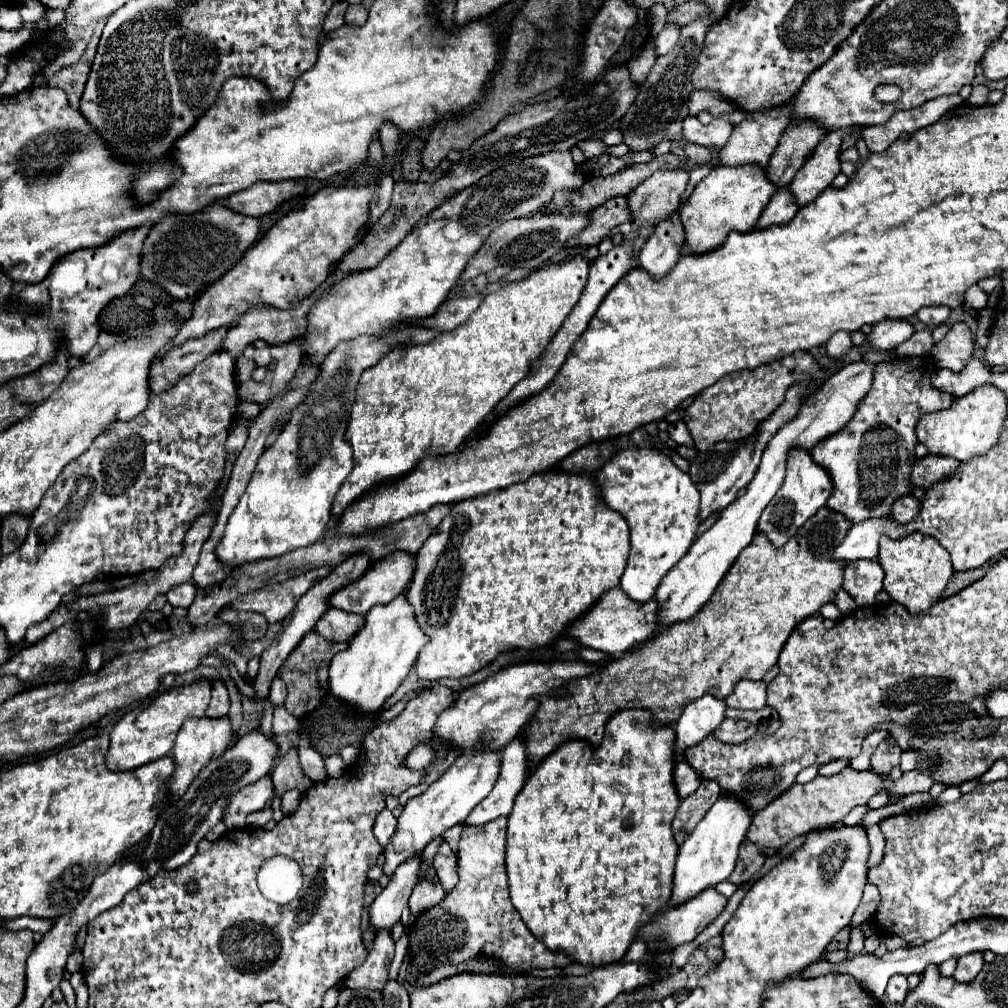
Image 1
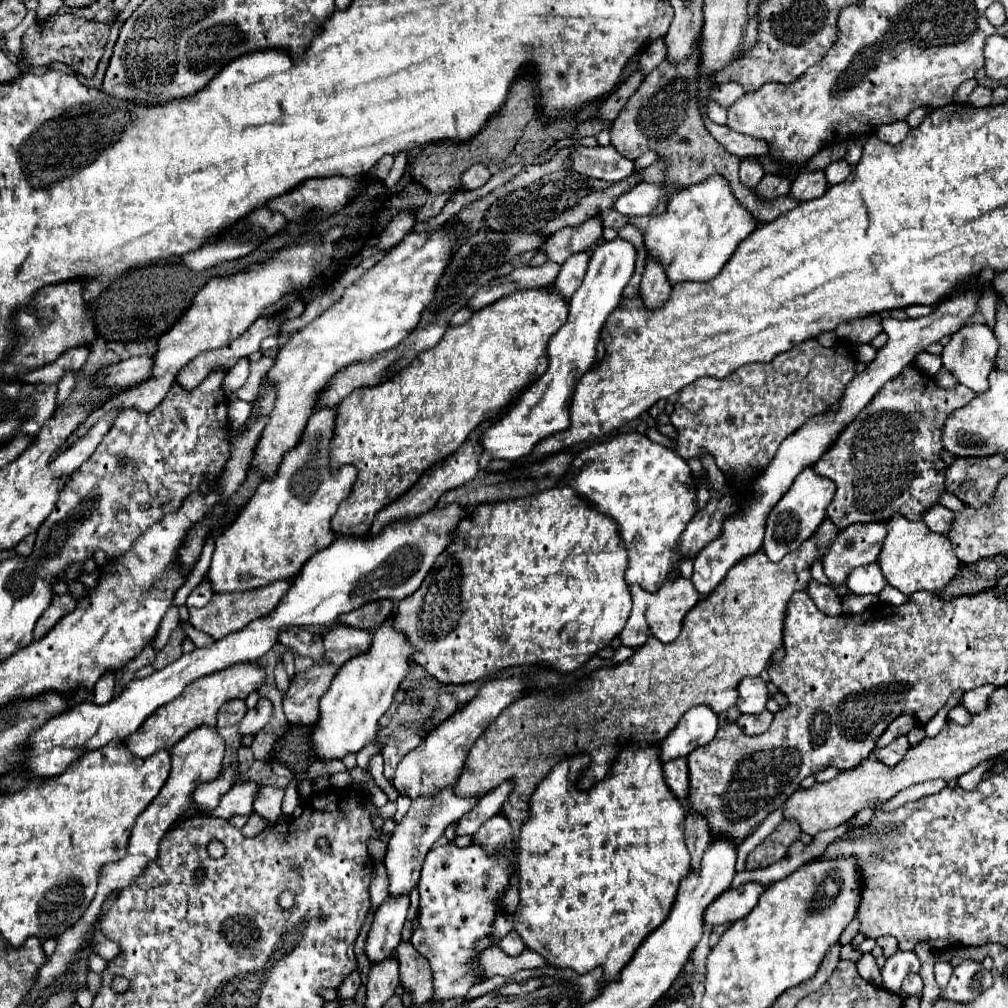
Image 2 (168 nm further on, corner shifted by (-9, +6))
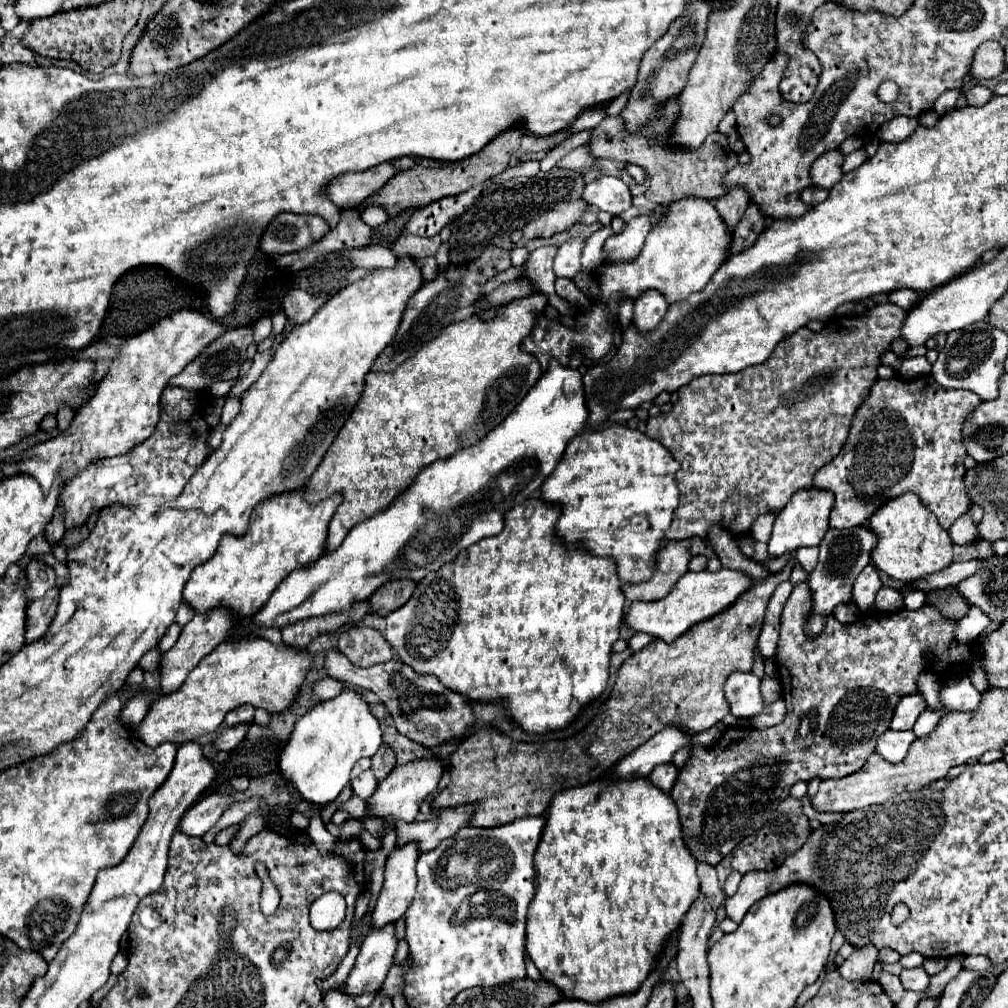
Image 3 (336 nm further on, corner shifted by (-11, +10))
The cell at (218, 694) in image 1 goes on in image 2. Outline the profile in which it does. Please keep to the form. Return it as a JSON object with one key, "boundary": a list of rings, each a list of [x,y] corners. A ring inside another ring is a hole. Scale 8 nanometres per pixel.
{"boundary":[[[230,700],[222,706],[222,710],[218,712],[218,722],[216,722],[216,728],[226,728],[226,726],[234,726],[238,724],[244,714],[246,714],[246,704],[244,700]]]}

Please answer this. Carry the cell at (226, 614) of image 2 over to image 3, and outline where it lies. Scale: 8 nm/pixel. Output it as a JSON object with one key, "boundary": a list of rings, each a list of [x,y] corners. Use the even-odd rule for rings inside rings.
{"boundary":[[[212,610],[208,614],[196,614],[180,632],[178,642],[162,656],[160,660],[160,694],[172,694],[176,692],[190,670],[194,670],[198,666],[198,662],[210,654],[220,642],[224,642],[224,638],[228,636],[232,628],[232,616],[226,610]]]}

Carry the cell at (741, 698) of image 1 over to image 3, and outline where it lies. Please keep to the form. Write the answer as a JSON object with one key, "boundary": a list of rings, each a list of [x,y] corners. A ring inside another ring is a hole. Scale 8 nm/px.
{"boundary":[[[734,672],[726,680],[726,700],[730,704],[730,714],[736,718],[752,718],[760,714],[764,708],[760,678],[752,672]]]}

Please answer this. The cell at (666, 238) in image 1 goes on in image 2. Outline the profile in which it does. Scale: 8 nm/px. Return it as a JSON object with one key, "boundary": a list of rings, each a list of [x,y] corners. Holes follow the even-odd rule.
{"boundary":[[[648,256],[646,258],[646,266],[644,266],[644,274],[642,274],[642,282],[640,282],[640,294],[646,306],[650,308],[658,308],[666,302],[666,298],[670,296],[670,282],[664,270],[664,264],[654,258]]]}

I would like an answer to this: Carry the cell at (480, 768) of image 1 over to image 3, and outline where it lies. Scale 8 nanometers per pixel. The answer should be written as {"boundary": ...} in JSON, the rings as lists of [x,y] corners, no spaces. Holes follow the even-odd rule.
{"boundary":[[[408,844],[394,848],[386,860],[386,880],[372,912],[372,928],[380,930],[388,924],[396,924],[408,910],[416,890],[416,862],[418,846]]]}

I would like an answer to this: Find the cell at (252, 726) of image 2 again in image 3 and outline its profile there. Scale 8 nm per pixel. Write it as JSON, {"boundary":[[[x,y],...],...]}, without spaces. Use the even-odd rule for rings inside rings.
{"boundary":[[[226,726],[226,728],[218,734],[218,738],[214,740],[214,748],[216,748],[216,750],[230,752],[232,748],[236,748],[236,746],[244,740],[248,728],[250,728],[250,726],[232,726],[232,728]]]}

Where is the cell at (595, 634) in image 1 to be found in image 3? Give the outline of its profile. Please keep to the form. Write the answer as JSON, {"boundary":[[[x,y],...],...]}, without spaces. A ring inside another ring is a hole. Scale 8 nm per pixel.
{"boundary":[[[722,568],[720,572],[688,572],[680,578],[680,582],[674,584],[674,588],[656,602],[632,602],[626,612],[626,624],[634,628],[636,632],[648,632],[664,642],[674,642],[678,636],[682,636],[686,630],[690,630],[694,624],[704,622],[722,610],[726,606],[732,606],[746,590],[752,586],[752,576],[740,570],[728,570]]]}

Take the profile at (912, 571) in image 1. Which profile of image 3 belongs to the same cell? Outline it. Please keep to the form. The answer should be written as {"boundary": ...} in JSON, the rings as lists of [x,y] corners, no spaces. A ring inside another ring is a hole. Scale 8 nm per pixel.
{"boundary":[[[912,492],[886,500],[870,516],[868,528],[878,536],[878,544],[870,554],[872,564],[898,582],[916,582],[952,564],[952,540],[948,532],[940,528],[938,518]]]}

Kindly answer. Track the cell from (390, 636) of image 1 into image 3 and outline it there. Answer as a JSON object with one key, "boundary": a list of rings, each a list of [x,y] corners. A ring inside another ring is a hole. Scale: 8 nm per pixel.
{"boundary":[[[344,690],[340,696],[318,704],[296,722],[280,754],[280,778],[276,780],[276,788],[292,784],[308,804],[330,804],[350,782],[352,766],[364,756],[374,756],[380,744],[382,730],[378,720],[370,714],[366,698],[352,690]]]}

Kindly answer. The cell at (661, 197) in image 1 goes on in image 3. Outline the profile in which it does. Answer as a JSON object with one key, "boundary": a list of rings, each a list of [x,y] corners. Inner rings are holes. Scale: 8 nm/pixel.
{"boundary":[[[600,176],[598,180],[588,182],[580,198],[588,202],[590,206],[596,206],[598,210],[610,212],[612,216],[632,206],[632,196],[630,196],[628,186],[620,178],[614,178],[614,176]]]}

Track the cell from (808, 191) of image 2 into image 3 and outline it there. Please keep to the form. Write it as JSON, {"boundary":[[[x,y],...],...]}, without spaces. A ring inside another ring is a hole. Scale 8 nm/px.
{"boundary":[[[838,148],[824,152],[812,166],[814,184],[822,186],[822,188],[832,188],[836,182],[840,182],[842,174],[844,174],[842,162],[844,162],[844,156]]]}

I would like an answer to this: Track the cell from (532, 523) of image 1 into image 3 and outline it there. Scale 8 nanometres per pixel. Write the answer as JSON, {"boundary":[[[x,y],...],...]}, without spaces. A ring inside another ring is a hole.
{"boundary":[[[536,498],[524,500],[522,504],[514,506],[506,514],[504,530],[498,536],[476,542],[474,546],[470,546],[470,550],[460,552],[454,564],[448,564],[442,570],[422,578],[412,598],[402,608],[386,616],[386,622],[388,622],[386,640],[392,644],[392,648],[398,652],[400,660],[406,666],[410,666],[418,674],[436,676],[448,690],[454,690],[472,702],[490,702],[490,704],[504,706],[508,716],[528,734],[546,734],[546,732],[564,730],[570,722],[574,722],[580,716],[584,706],[588,706],[590,702],[602,696],[602,692],[608,686],[612,644],[620,638],[618,632],[620,632],[620,624],[624,616],[624,594],[620,590],[622,582],[616,578],[616,570],[612,570],[612,560],[596,558],[582,548],[566,548],[554,534],[558,516],[560,516],[560,506],[548,506]]]}

